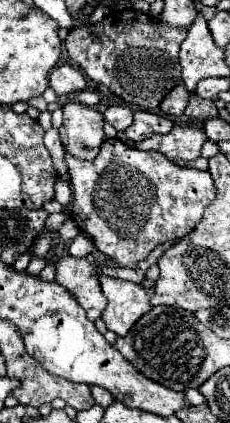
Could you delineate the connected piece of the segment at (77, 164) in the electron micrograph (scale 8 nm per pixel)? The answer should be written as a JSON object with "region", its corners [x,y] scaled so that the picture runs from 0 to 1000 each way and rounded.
{"region":[[[461,329],[426,371],[400,381],[348,381],[313,366],[287,366],[304,437],[313,437],[313,518],[339,537],[400,560],[417,589],[487,608],[522,631],[591,636],[643,598],[722,570],[765,570],[817,556],[843,532],[870,522],[887,494],[930,470],[930,428],[904,404],[843,395],[783,395],[722,376],[687,357],[609,357],[548,348],[522,329]]]}

